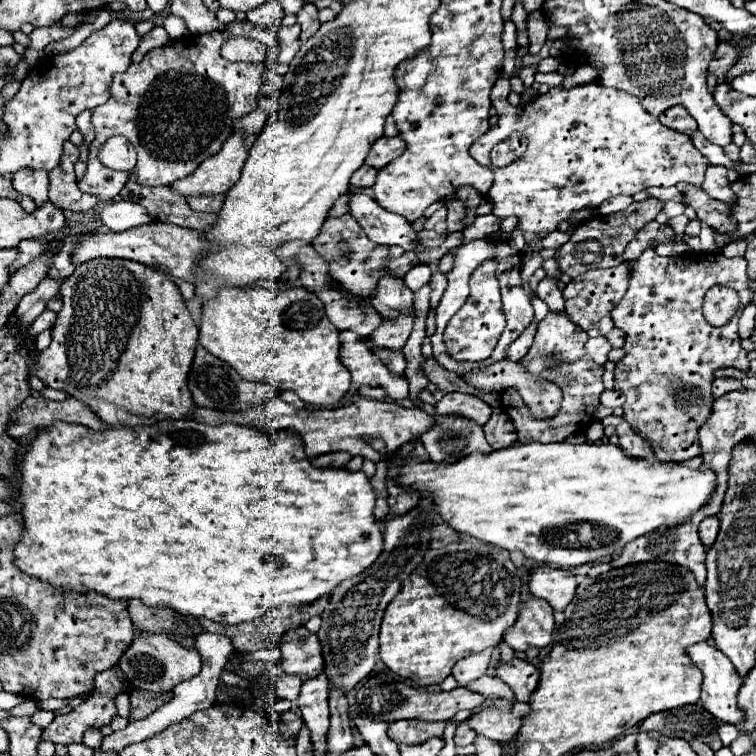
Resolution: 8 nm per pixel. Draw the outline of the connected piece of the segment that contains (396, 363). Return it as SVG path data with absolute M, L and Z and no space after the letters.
M366 336L366 338L362 338L362 340L364 340L364 344L388 366L388 370L390 370L392 374L404 374L404 370L406 370L406 358L402 356L402 352L398 352L398 350L388 350L388 348L378 348L378 346L372 344L370 336Z

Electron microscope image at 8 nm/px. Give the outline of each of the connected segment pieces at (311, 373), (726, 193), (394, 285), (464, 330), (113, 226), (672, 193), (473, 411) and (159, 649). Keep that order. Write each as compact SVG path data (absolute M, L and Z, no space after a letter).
M258 280L254 284L248 284L248 286L242 286L242 288L220 288L216 298L212 300L206 300L204 306L202 306L202 314L200 314L200 344L216 358L224 360L226 364L230 364L244 380L254 380L254 382L268 382L272 384L274 388L278 390L292 390L300 396L302 402L310 404L310 406L330 406L330 404L336 404L350 388L350 374L348 370L342 366L338 354L340 354L340 330L336 330L336 326L332 326L332 322L328 320L326 312L324 312L324 304L322 300L304 290L302 286L286 286L282 282L274 282L274 280Z
M708 166L706 168L706 178L702 182L702 190L708 192L712 198L722 200L726 204L734 202L734 192L728 188L730 182L726 178L726 168L724 166Z
M388 268L380 270L380 286L376 286L376 294L368 298L372 308L380 312L382 318L394 318L400 310L408 310L412 306L414 294L406 288L400 278L394 278Z
M486 260L480 268L470 276L470 296L466 304L456 312L444 332L448 354L456 360L484 360L492 354L502 330L504 330L504 314L500 306L500 286L494 276L496 264Z
M128 200L108 202L104 206L104 210L100 212L100 220L112 232L122 232L122 230L134 228L138 224L152 222L148 212L140 204L134 204L134 202L128 202Z
M650 186L650 188L646 190L646 194L658 198L658 200L662 200L662 202L666 202L666 200L682 202L682 194L680 194L680 190L678 190L676 186L672 186L672 188L660 188L660 186L656 188L656 186Z
M452 392L452 394L444 394L444 398L436 402L436 412L442 416L464 416L484 426L492 414L492 408L478 396Z
M144 632L136 634L130 648L118 660L118 668L126 674L128 682L134 688L144 688L144 690L158 692L158 694L168 692L176 684L196 676L200 672L200 666L202 666L202 660L196 650L186 650L176 640L172 640L164 634L160 636L160 634L144 634Z

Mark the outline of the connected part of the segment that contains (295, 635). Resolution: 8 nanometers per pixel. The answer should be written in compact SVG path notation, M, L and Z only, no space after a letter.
M304 626L288 630L280 640L282 662L280 668L286 674L304 674L306 678L318 676L324 666L322 648L314 632Z

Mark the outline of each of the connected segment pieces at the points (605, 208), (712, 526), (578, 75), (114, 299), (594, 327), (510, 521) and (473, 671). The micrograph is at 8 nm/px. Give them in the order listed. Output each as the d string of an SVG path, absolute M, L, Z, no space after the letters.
M614 196L614 198L604 200L604 202L598 206L598 212L600 212L602 216L604 216L604 214L612 214L612 212L620 212L620 210L624 210L630 202L632 202L630 196Z
M708 516L708 518L704 518L704 520L702 520L698 534L700 534L700 540L704 542L704 546L706 546L706 548L710 548L710 546L712 546L712 542L716 540L718 526L720 526L718 516Z
M578 66L570 76L564 78L562 86L564 88L572 88L572 86L578 86L578 84L586 84L586 82L594 82L598 76L598 72L594 72L594 68L590 70L588 66Z
M124 258L88 260L62 282L60 296L64 306L52 328L52 344L36 358L36 376L44 384L80 398L110 426L118 426L118 418L126 422L128 414L140 416L142 422L190 418L194 400L186 386L186 376L198 344L198 326L178 286L164 270L152 270Z
M624 262L616 268L588 270L584 274L578 274L576 278L572 278L564 288L566 314L572 318L572 322L578 324L580 328L584 328L586 332L592 332L592 336L606 336L614 328L610 312L622 300L624 290L628 288L628 270L630 268Z
M530 442L530 444L516 444L510 448L502 448L502 450L494 450L490 454L480 454L474 452L470 456L466 456L462 462L454 462L454 464L436 464L432 460L410 460L406 462L400 470L394 470L392 466L388 466L388 474L398 478L398 482L402 486L412 486L414 490L422 492L422 496L430 496L438 506L440 516L458 532L468 532L474 538L494 544L498 548L504 550L520 550L526 558L536 560L536 562L544 562L548 566L554 568L570 568L570 566L580 566L586 562L594 562L600 560L602 556L616 556L620 554L620 550L636 540L638 536L644 536L652 530L658 530L660 526L676 526L680 522L684 522L684 518L696 514L696 510L700 510L708 498L712 498L712 494L716 492L716 474L712 470L692 470L688 466L684 466L682 462L662 462L656 458L650 460L640 460L640 458L630 458L624 454L624 450L616 444L568 444L568 442L558 442L558 444L540 444L540 442Z
M490 650L484 654L468 656L460 662L456 662L456 666L452 668L452 676L456 678L456 682L460 686L468 686L470 682L474 682L476 678L480 678L486 672L488 662L490 662Z

